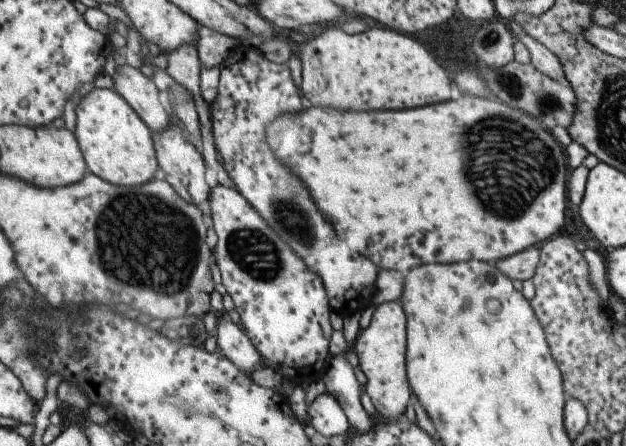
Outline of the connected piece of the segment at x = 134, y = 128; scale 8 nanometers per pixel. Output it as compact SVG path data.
M94 87L80 98L74 113L73 134L87 171L121 186L140 185L152 180L157 161L151 132L119 93Z

